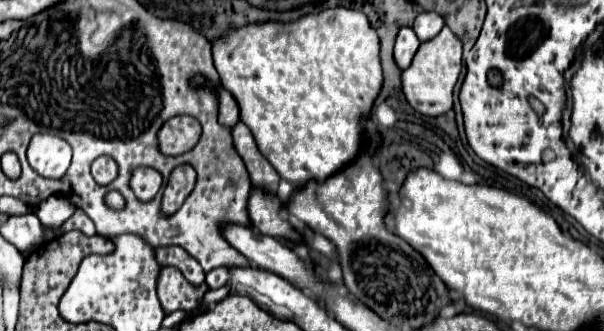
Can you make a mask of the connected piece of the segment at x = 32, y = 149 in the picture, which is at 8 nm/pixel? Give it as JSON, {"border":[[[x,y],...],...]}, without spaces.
{"border":[[[36,133],[28,147],[28,163],[36,173],[48,179],[60,179],[70,167],[72,149],[56,135]]]}

